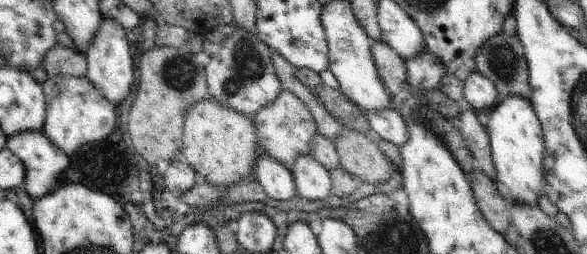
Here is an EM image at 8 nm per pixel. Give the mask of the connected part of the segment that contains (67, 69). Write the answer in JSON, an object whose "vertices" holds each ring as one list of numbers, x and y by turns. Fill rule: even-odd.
{"vertices":[[56,43,55,47,47,52,44,66,49,79,57,77,57,75,83,77,86,75,86,55,77,53,73,48,65,49]]}

